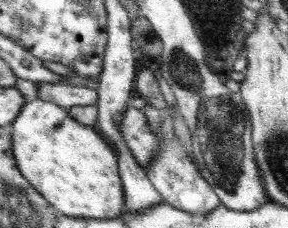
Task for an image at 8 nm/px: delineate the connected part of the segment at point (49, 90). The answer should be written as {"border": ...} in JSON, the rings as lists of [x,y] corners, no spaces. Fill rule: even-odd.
{"border":[[[40,83],[37,88],[40,99],[52,101],[68,110],[72,106],[96,105],[98,100],[97,90],[85,85],[68,86],[66,84]]]}

